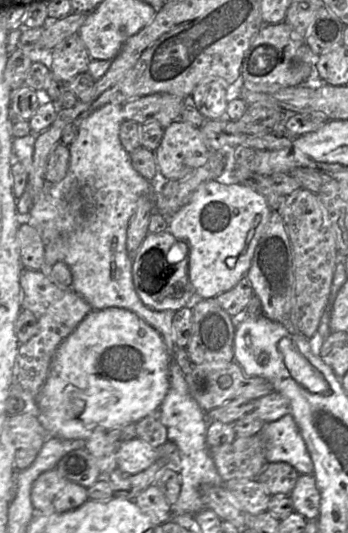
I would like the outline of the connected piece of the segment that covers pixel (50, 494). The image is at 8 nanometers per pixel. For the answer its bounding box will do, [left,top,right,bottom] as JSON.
[31,468,89,515]

